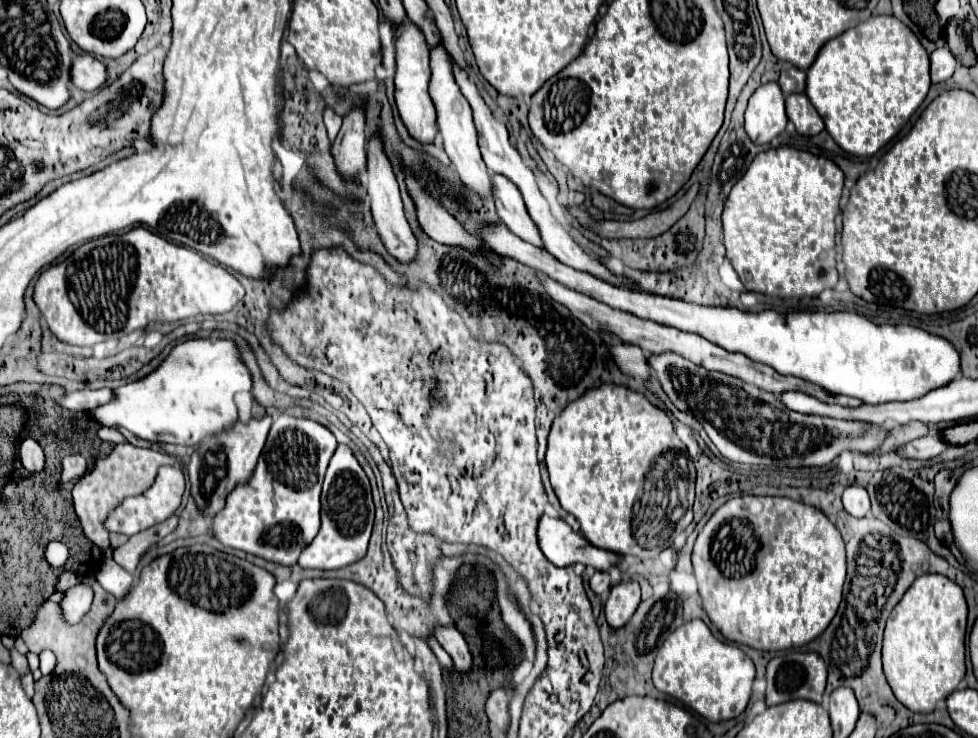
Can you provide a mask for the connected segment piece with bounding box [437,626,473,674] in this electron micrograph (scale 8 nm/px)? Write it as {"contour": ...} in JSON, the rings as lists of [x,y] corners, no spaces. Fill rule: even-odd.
{"contour":[[[453,626],[437,628],[437,642],[439,642],[439,644],[443,646],[443,650],[451,656],[453,668],[455,668],[457,672],[463,672],[463,674],[469,674],[469,672],[471,672],[473,660],[471,660],[469,646],[467,646],[465,638],[463,638]]]}

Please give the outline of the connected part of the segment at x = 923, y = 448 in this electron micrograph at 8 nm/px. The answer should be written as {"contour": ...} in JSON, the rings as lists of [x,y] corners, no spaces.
{"contour":[[[923,436],[923,438],[917,438],[909,444],[903,444],[899,446],[895,452],[901,456],[901,458],[913,458],[913,460],[929,460],[937,454],[941,454],[943,450],[947,450],[949,444],[943,442],[943,438],[939,440],[939,436]]]}

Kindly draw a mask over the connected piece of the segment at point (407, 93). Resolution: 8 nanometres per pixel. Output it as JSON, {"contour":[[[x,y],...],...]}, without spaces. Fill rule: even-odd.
{"contour":[[[401,22],[395,30],[395,48],[397,48],[397,70],[395,70],[395,102],[399,116],[409,130],[409,136],[415,138],[421,144],[433,144],[437,138],[437,114],[433,100],[429,96],[429,80],[431,80],[431,68],[429,68],[429,46],[425,42],[425,36],[413,22]]]}

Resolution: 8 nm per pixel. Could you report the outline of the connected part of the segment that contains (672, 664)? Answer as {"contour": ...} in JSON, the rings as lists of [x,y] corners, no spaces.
{"contour":[[[691,620],[679,626],[665,639],[657,650],[653,684],[659,692],[665,692],[709,722],[721,722],[737,718],[745,712],[751,686],[755,678],[755,666],[737,646],[717,640],[703,620]]]}

